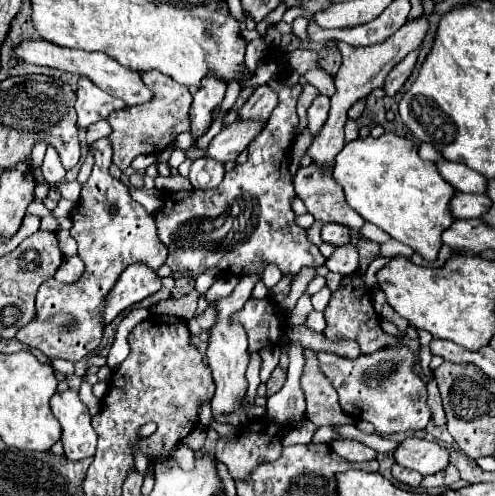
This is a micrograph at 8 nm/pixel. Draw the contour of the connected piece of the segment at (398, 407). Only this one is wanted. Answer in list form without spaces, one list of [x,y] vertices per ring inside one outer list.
[[[406,345],[396,349],[382,349],[372,355],[360,355],[358,359],[344,359],[332,353],[318,353],[320,369],[330,379],[340,397],[340,407],[352,419],[364,419],[374,423],[378,435],[392,435],[402,431],[424,429],[430,421],[430,409],[426,405],[426,385],[412,371],[412,351]]]

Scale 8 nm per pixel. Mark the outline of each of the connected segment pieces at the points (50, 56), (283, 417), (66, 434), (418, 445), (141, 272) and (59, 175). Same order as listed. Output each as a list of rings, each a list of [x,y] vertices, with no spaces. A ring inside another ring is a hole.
[[[44,39],[42,41],[24,41],[14,51],[26,63],[54,67],[54,69],[60,69],[60,71],[70,71],[70,73],[88,77],[102,91],[122,99],[128,107],[144,105],[144,103],[148,103],[152,99],[152,91],[142,83],[140,73],[136,73],[132,69],[126,69],[124,65],[118,65],[118,61],[114,61],[112,57],[108,57],[104,53],[88,53],[88,51],[78,51],[78,49],[64,49],[64,47],[58,47],[58,45],[50,45],[50,41],[44,41]]]
[[[298,341],[290,343],[288,349],[288,379],[286,385],[272,397],[268,397],[268,417],[272,417],[276,423],[286,425],[286,423],[296,423],[304,419],[304,395],[300,389],[300,377],[304,369],[304,355],[302,355],[302,345]]]
[[[68,389],[56,393],[50,401],[54,417],[62,425],[62,445],[64,457],[80,461],[92,457],[96,451],[96,431],[90,425],[88,407],[80,401],[78,391]]]
[[[416,437],[402,441],[394,451],[394,459],[396,463],[414,469],[420,475],[434,475],[450,465],[448,449],[440,447],[434,441],[416,439]]]
[[[146,265],[128,267],[106,297],[106,305],[102,311],[102,323],[104,325],[112,323],[118,313],[126,311],[128,307],[146,299],[148,295],[160,291],[160,287],[162,287],[162,281],[154,269],[148,269]]]
[[[48,145],[46,155],[44,155],[44,161],[42,161],[42,177],[44,177],[50,185],[54,185],[54,183],[62,181],[64,175],[66,175],[66,169],[62,167],[56,149],[54,149],[52,145]]]

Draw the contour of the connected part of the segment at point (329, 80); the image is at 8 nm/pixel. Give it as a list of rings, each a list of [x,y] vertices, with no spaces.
[[[313,69],[304,74],[306,81],[315,86],[320,94],[332,97],[336,92],[334,79],[323,69]]]

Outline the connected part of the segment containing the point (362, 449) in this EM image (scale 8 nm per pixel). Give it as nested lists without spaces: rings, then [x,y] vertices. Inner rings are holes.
[[[340,439],[340,441],[332,441],[330,443],[332,451],[338,453],[342,459],[348,459],[348,461],[370,461],[370,459],[376,459],[376,451],[362,445],[360,441],[352,441],[352,439]]]

